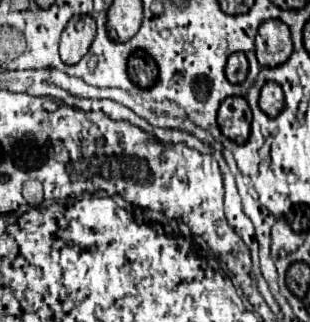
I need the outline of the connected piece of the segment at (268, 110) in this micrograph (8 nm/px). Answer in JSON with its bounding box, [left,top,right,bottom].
[259,83,285,117]

